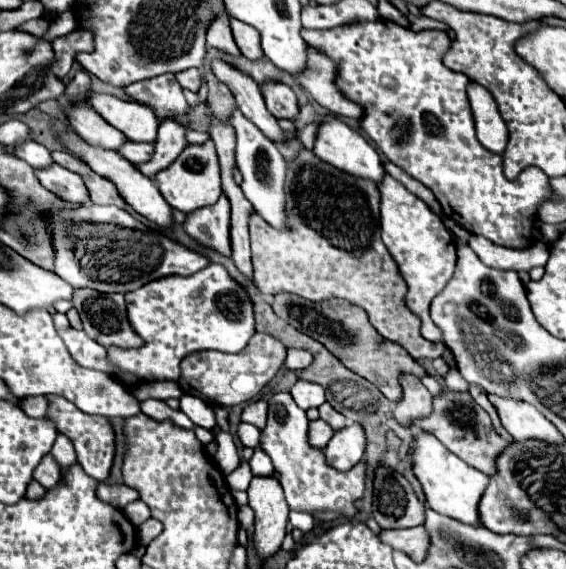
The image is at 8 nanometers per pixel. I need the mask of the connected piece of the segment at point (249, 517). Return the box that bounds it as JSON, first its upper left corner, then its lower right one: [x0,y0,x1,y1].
[237,505,254,530]

